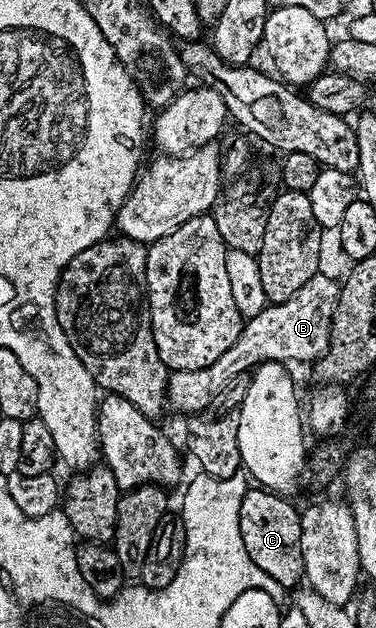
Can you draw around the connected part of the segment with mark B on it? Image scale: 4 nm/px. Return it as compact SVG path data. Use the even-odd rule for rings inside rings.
M316 275L309 279L303 290L299 290L299 294L287 298L287 302L269 304L259 314L248 317L231 350L219 354L219 358L215 358L211 366L203 366L203 370L170 371L168 407L177 412L201 414L204 413L201 412L204 408L209 408L212 404L214 406L215 402L220 401L227 382L235 374L248 372L268 360L284 365L288 365L289 360L315 362L329 345L329 331L333 325L338 291L338 281Z

